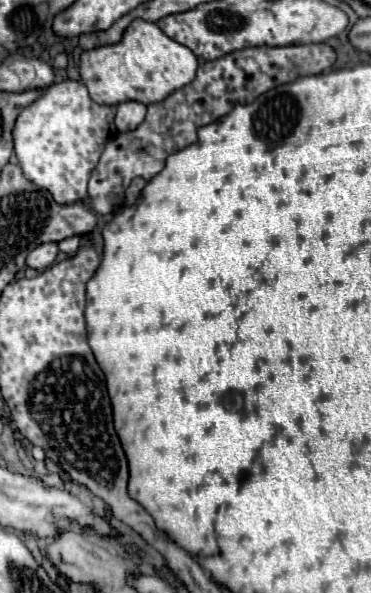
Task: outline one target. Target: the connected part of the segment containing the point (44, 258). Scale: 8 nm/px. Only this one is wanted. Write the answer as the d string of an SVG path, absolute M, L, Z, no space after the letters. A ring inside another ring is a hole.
M42 243L28 255L26 265L34 267L36 271L44 271L46 267L50 267L56 261L56 255L58 255L56 243Z

